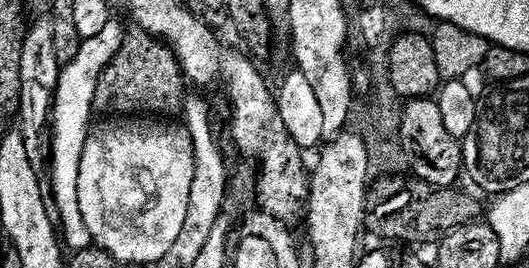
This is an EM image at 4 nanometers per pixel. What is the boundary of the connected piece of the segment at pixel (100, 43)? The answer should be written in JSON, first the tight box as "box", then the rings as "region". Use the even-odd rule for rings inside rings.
{"box":[50,18,125,252],"region":[[[112,18],[101,34],[83,41],[78,56],[68,66],[61,69],[58,89],[55,94],[52,109],[51,136],[54,130],[52,140],[50,136],[50,150],[54,152],[53,158],[52,155],[50,158],[50,166],[52,162],[52,188],[54,190],[52,198],[59,209],[60,226],[65,245],[67,247],[69,245],[71,247],[69,249],[74,252],[85,250],[94,244],[89,229],[82,220],[82,212],[78,203],[78,183],[76,182],[78,158],[80,158],[80,148],[82,148],[82,140],[84,140],[90,98],[94,92],[94,80],[96,80],[102,66],[108,66],[113,62],[115,56],[124,46],[125,37],[125,27],[122,28],[118,20]]]}

